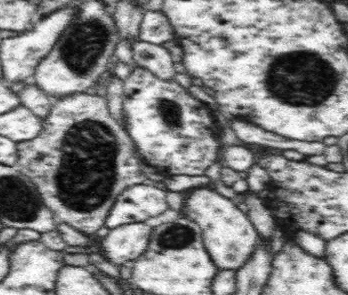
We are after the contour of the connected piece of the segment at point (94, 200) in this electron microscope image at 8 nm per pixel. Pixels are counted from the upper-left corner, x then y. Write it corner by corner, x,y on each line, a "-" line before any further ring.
74,92
64,98
53,99
46,117
40,118
42,131
33,140
16,142
18,170
34,183
42,203
54,212
58,221
66,223
82,233
92,235
105,225
106,217
113,209
122,191
137,184
148,183
140,165
144,162
136,156
134,142
119,121
110,113
107,101
99,94

